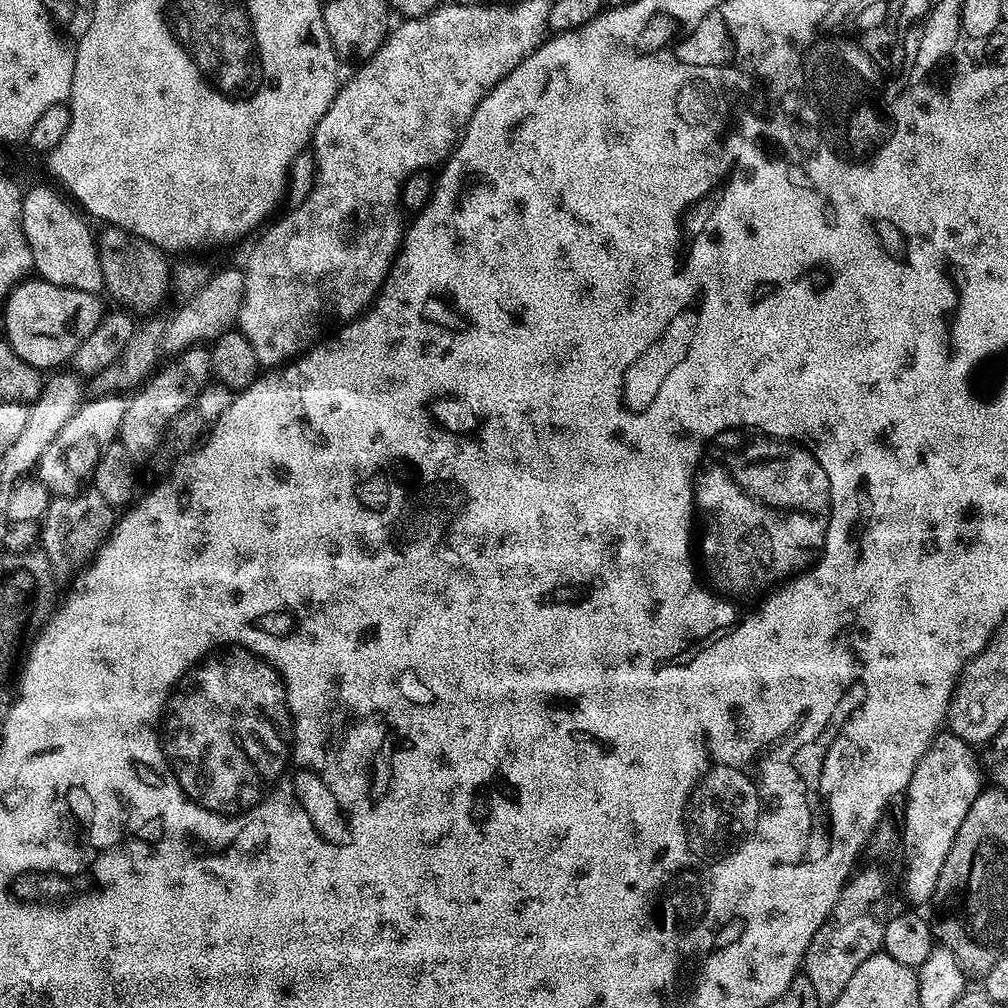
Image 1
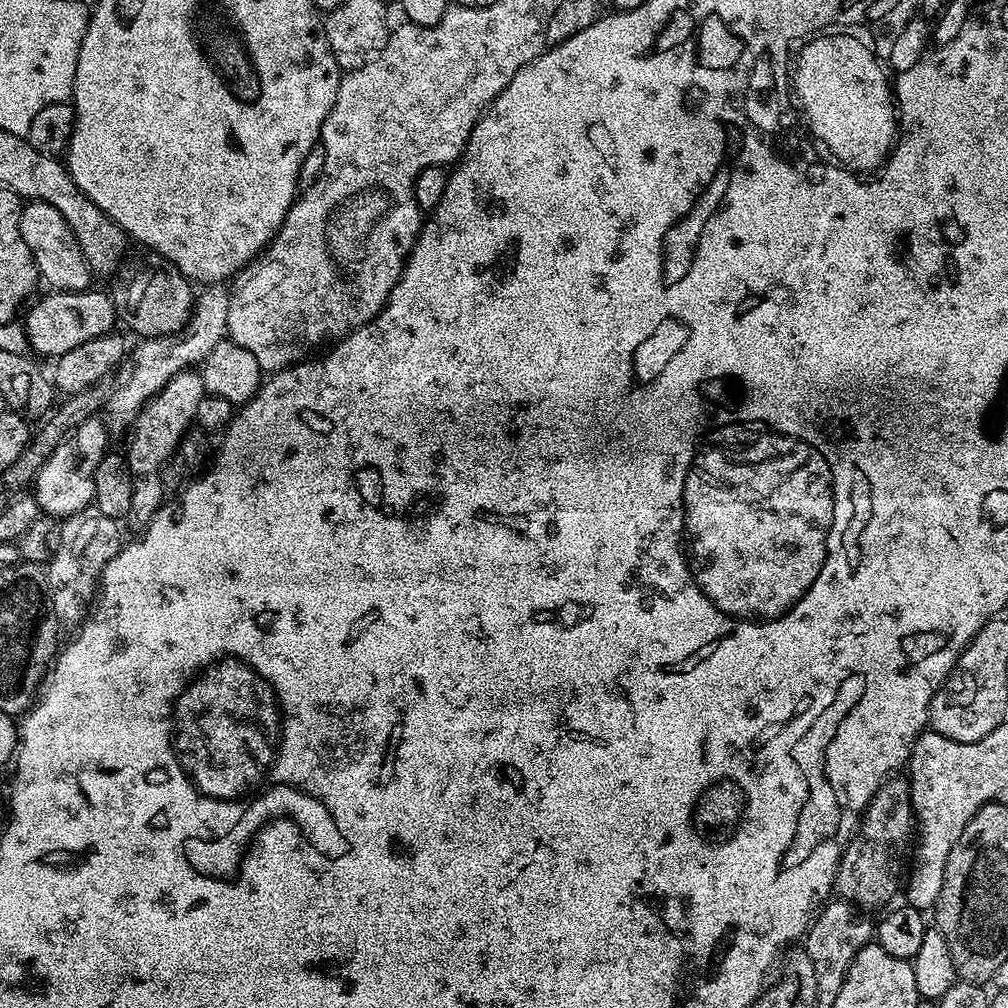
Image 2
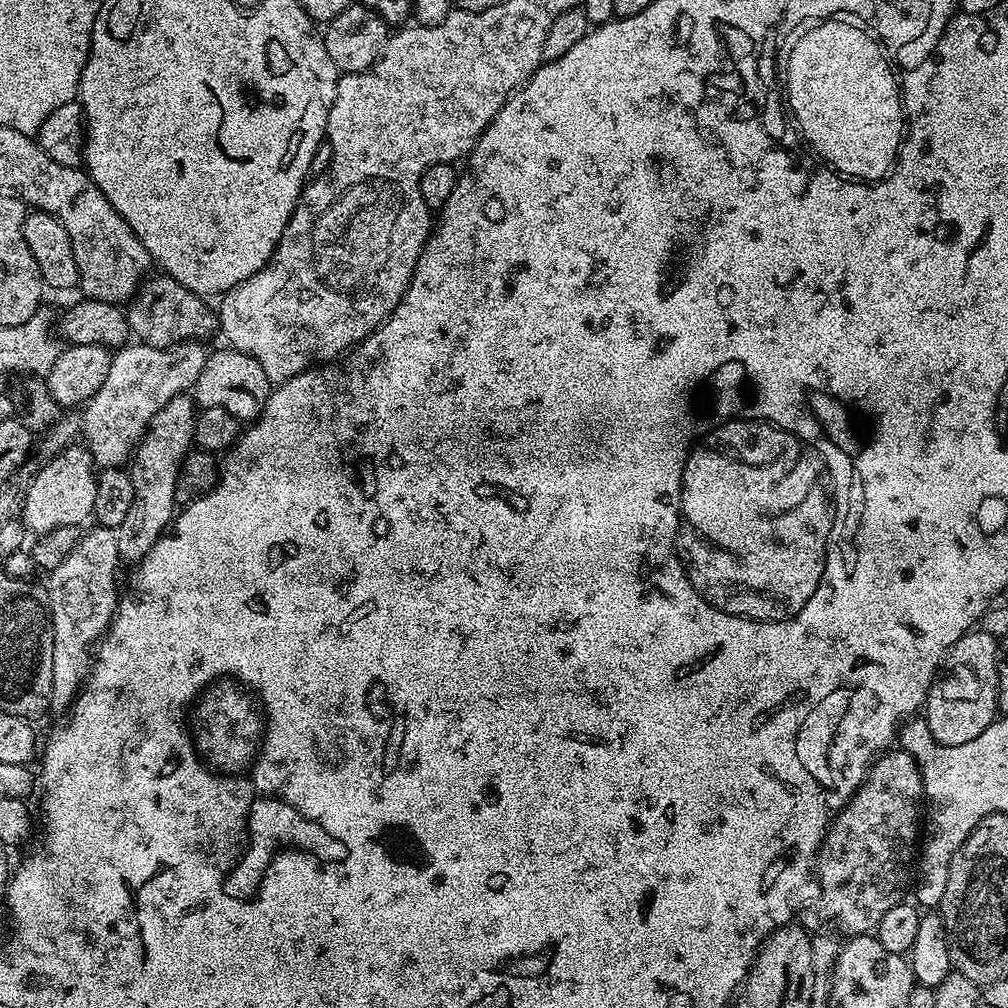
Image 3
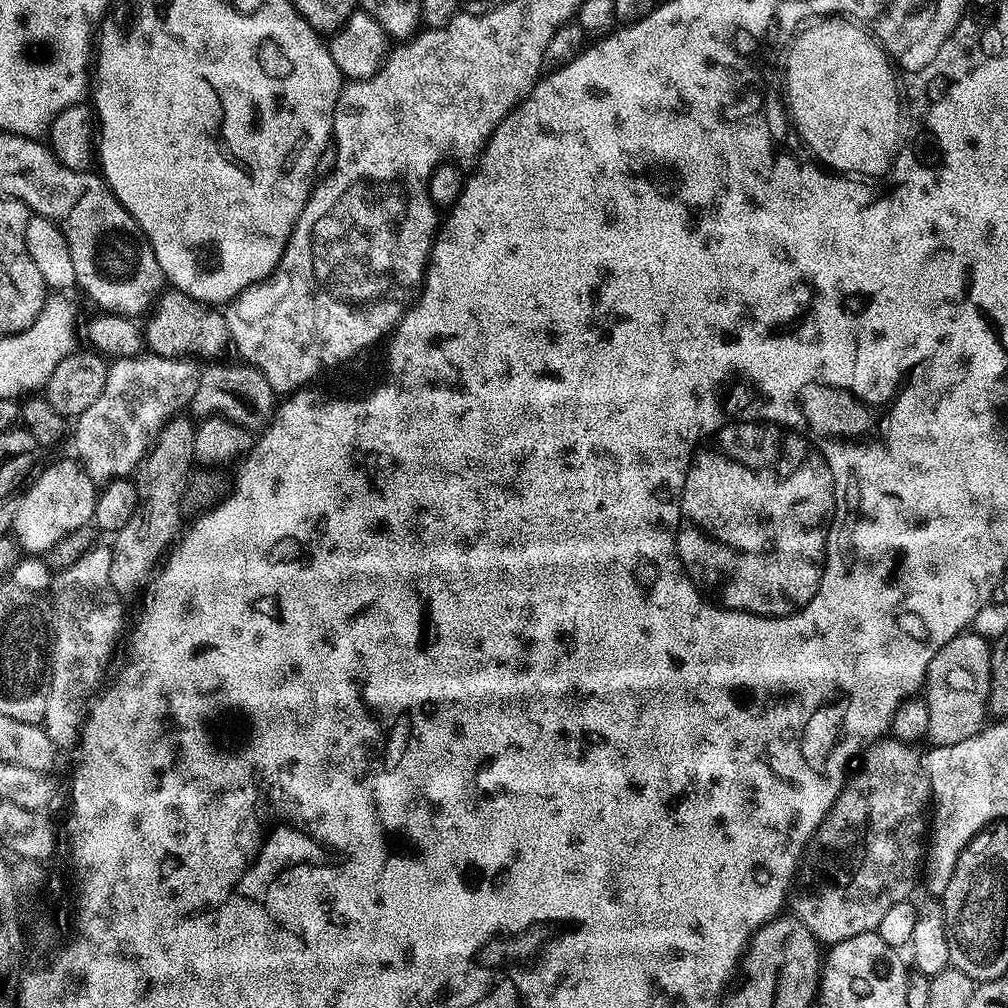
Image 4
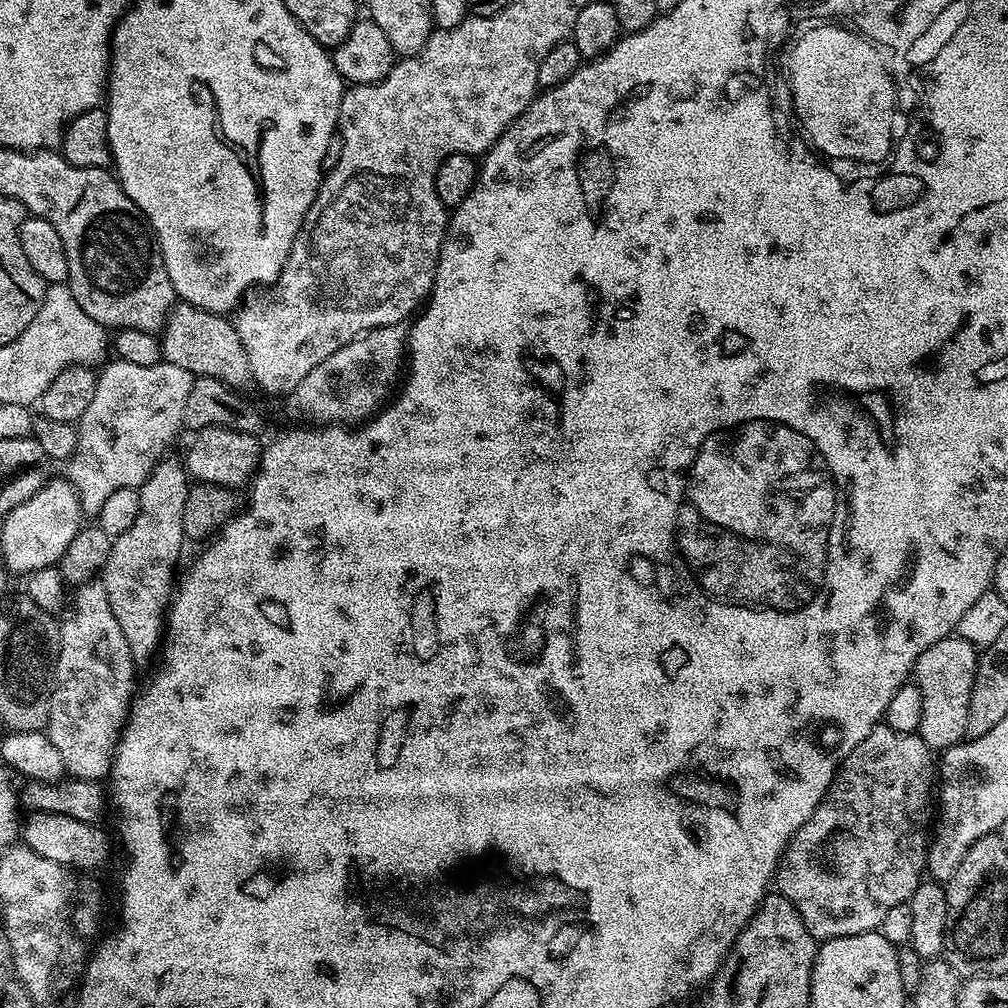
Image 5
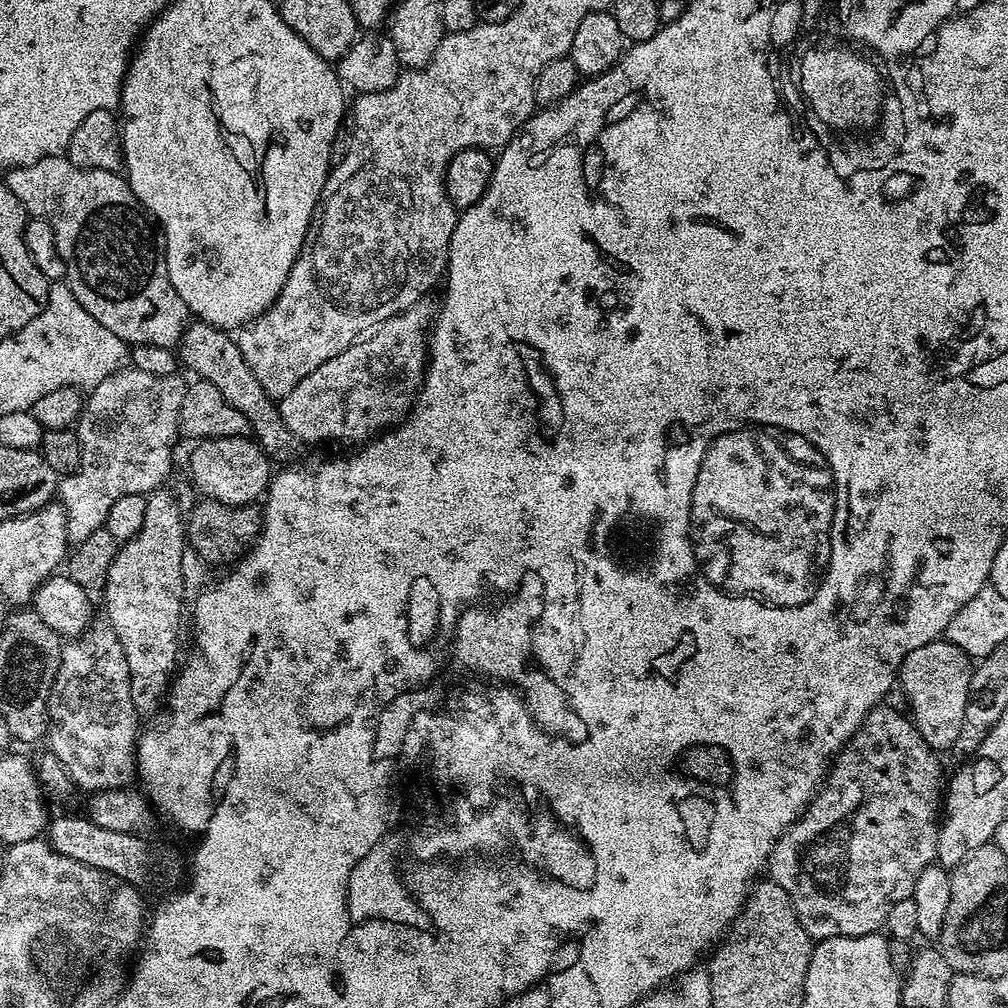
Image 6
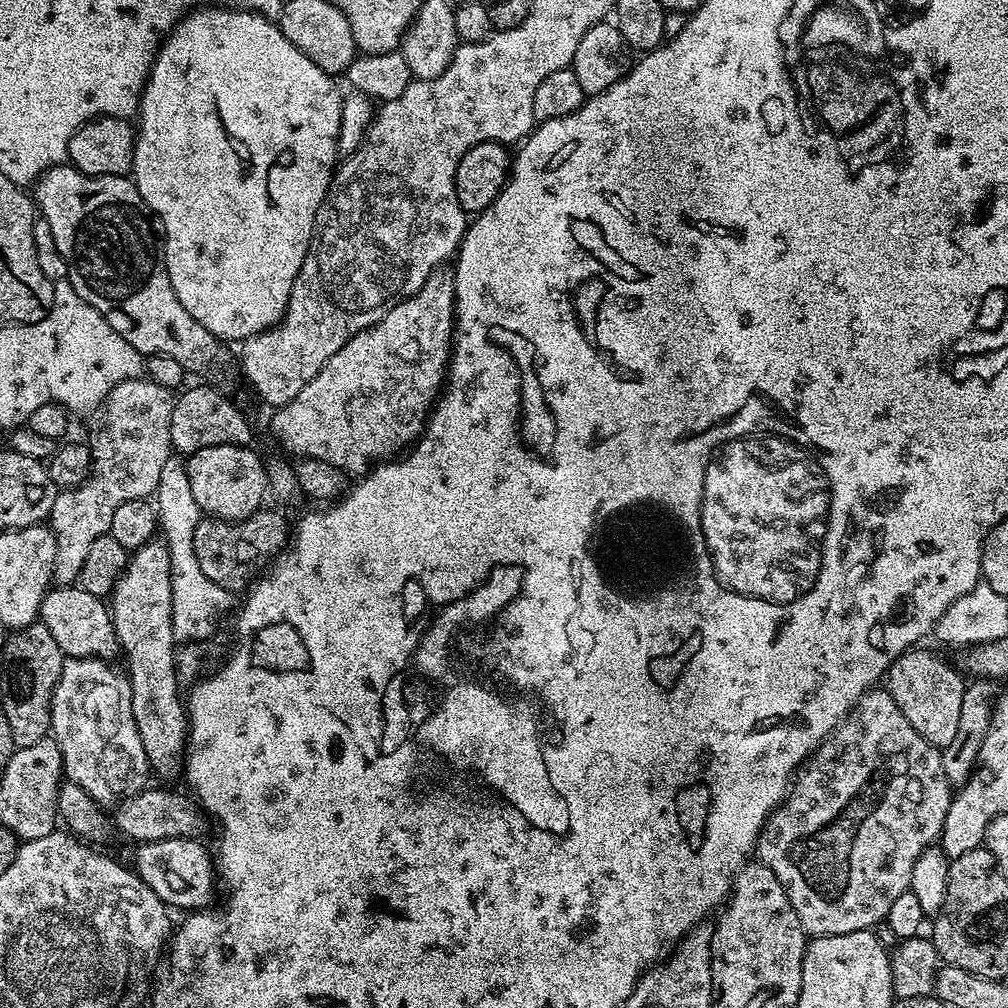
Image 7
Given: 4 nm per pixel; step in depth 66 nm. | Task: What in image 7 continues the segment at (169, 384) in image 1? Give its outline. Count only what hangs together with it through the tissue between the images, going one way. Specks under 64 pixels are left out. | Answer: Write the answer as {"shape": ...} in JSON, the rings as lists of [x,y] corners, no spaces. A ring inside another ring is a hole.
{"shape":[[[154,538],[129,555],[126,570],[112,588],[110,611],[119,651],[128,663],[134,726],[138,726],[149,769],[164,780],[172,780],[184,771],[188,722],[176,681],[178,641],[172,630],[170,550],[163,539]]]}

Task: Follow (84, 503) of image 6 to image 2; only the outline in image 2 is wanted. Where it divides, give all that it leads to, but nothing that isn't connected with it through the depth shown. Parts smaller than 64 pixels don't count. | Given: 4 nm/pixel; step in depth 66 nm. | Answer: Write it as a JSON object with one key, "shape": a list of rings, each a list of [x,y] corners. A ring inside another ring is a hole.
{"shape":[[[223,283],[210,284],[204,292],[195,297],[192,316],[187,324],[175,336],[153,336],[139,341],[140,345],[130,352],[132,369],[121,384],[113,387],[106,405],[106,423],[109,429],[131,429],[132,423],[138,418],[140,411],[174,378],[174,374],[187,372],[203,365],[206,354],[218,346],[228,336],[228,315],[230,314],[229,289]]]}

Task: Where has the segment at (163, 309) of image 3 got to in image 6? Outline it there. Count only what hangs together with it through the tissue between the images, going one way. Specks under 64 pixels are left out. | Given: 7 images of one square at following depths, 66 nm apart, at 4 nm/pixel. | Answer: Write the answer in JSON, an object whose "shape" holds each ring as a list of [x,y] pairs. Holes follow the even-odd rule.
{"shape":[[[203,322],[189,323],[185,328],[178,345],[178,360],[193,372],[193,377],[210,382],[222,390],[222,398],[234,406],[242,414],[246,414],[246,422],[252,427],[251,435],[272,462],[277,462],[288,452],[288,443],[294,437],[286,422],[282,422],[277,401],[262,390],[262,382],[254,378],[254,370],[246,366],[246,358],[242,358],[242,350],[235,339],[232,340],[223,328],[215,328]]]}

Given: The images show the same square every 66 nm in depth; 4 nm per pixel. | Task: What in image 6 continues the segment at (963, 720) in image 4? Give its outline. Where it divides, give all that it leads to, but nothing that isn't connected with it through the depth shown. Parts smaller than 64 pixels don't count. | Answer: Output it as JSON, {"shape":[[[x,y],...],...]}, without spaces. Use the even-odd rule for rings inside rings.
{"shape":[[[947,638],[931,640],[918,650],[910,650],[900,664],[898,688],[908,699],[907,711],[918,734],[933,750],[951,750],[958,742],[962,730],[962,717],[966,711],[966,694],[970,694],[973,661]]]}

